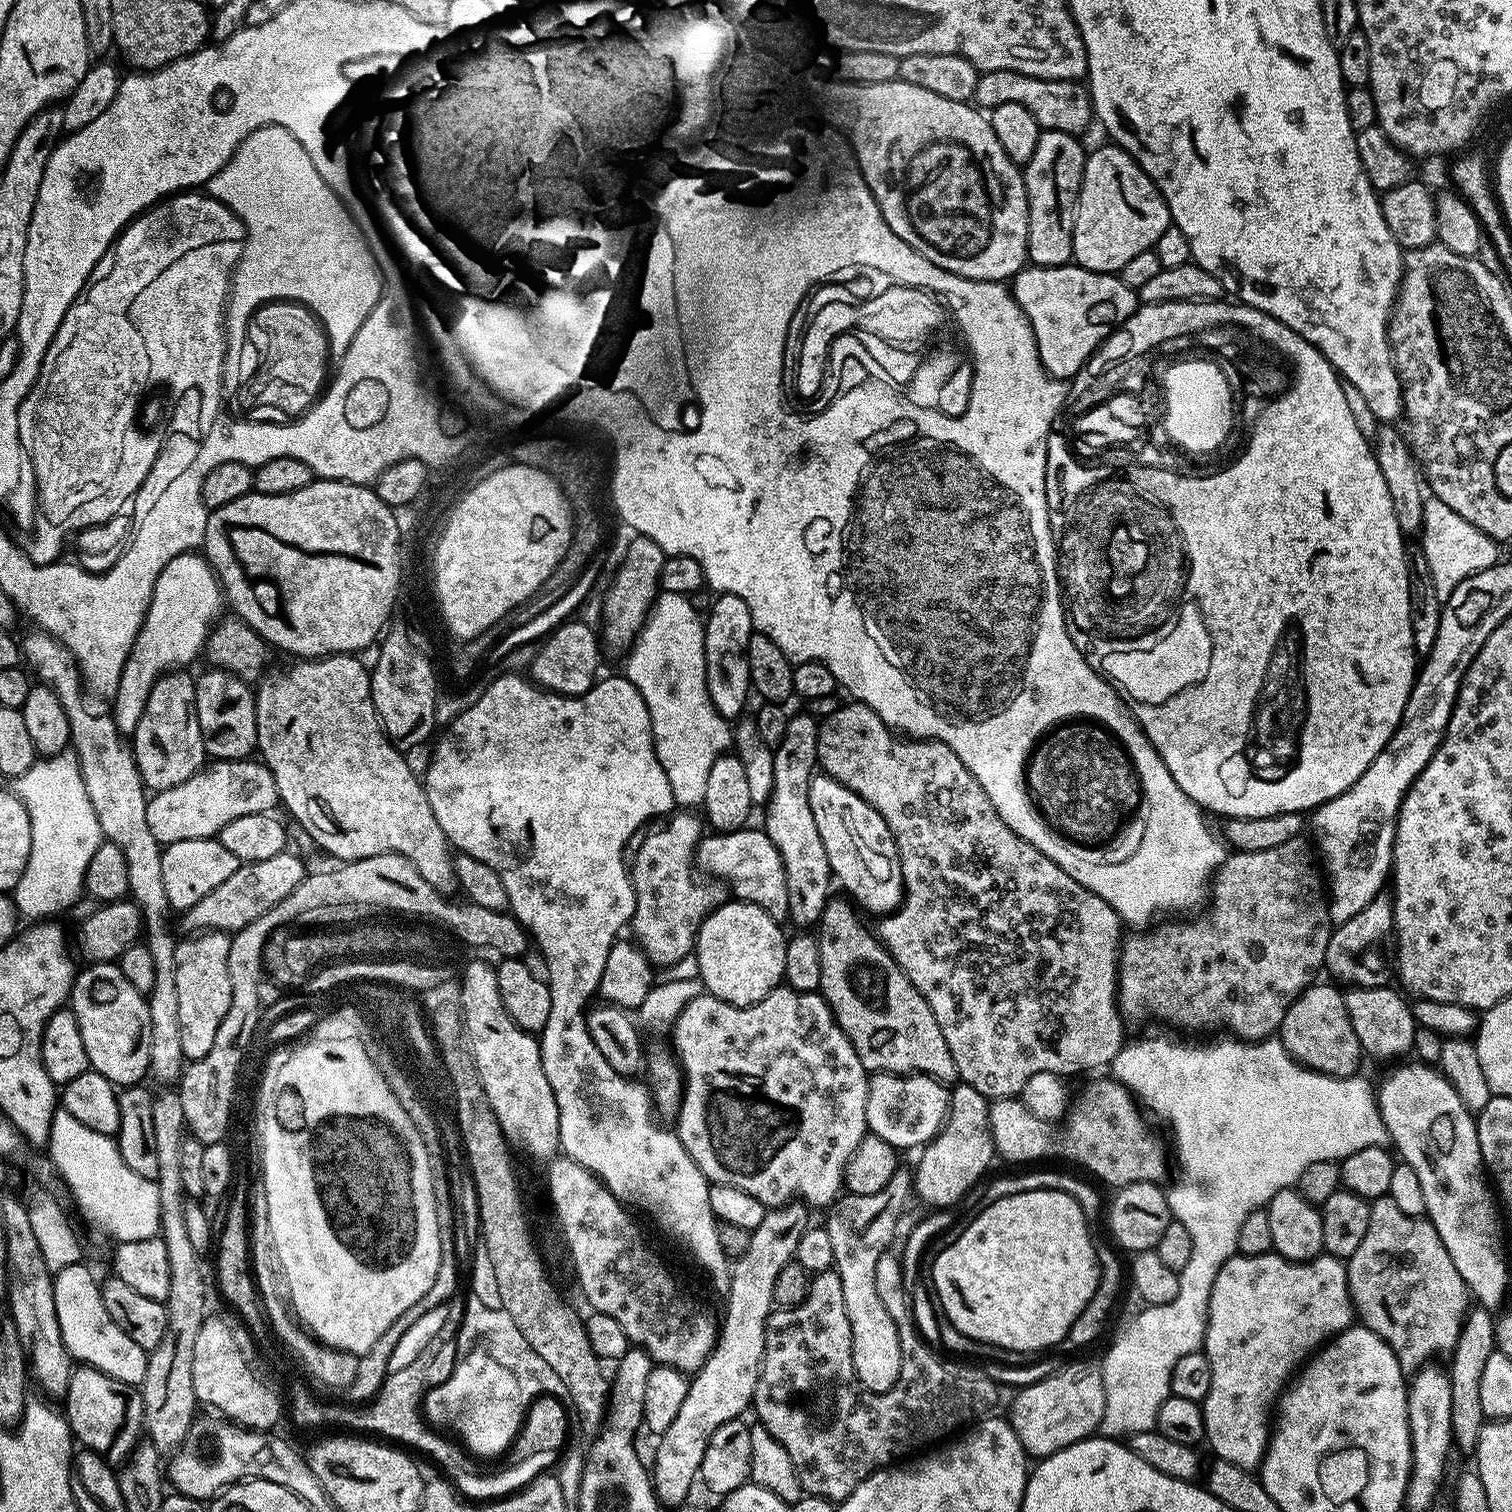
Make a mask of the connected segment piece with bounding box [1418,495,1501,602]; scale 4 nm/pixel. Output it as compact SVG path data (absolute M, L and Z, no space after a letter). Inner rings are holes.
M1429 495L1422 506L1422 526L1418 534L1419 547L1426 558L1426 566L1430 566L1430 578L1434 578L1434 591L1441 602L1454 594L1454 586L1490 566L1501 559L1497 541L1491 540L1478 526L1466 522L1462 514L1454 514L1446 502L1434 495Z

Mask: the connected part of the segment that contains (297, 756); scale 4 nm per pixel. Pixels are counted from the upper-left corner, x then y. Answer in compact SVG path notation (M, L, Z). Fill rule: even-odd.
M356 654L304 658L299 662L292 662L292 665L285 672L280 672L277 676L265 675L255 685L256 713L258 714L258 742L256 746L259 755L262 757L262 763L273 774L274 782L277 784L279 803L283 807L288 807L289 814L294 818L292 820L304 828L317 849L325 848L330 855L337 856L337 861L340 862L370 858L374 854L401 852L416 867L418 874L422 874L422 878L426 878L426 882L430 882L442 893L451 893L451 888L455 889L457 887L454 866L452 865L453 849L449 845L446 834L442 834L442 826L438 826L438 818L434 818L434 810L430 810L430 802L428 801L428 795L424 793L421 777L412 773L411 766L404 761L405 753L391 743L380 724L379 714L376 713L372 701L372 677L369 669L367 667L364 669L364 664L360 659L361 657Z

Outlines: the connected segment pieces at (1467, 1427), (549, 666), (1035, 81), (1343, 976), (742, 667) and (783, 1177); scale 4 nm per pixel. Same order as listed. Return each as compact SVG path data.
M1473 1307L1464 1317L1464 1325L1458 1334L1456 1347L1450 1353L1452 1364L1447 1365L1450 1378L1450 1426L1452 1427L1452 1443L1457 1449L1468 1454L1475 1453L1478 1438L1482 1434L1486 1417L1482 1410L1482 1370L1490 1354L1497 1351L1496 1322L1493 1313L1487 1308Z
M579 618L569 619L567 622L555 629L541 643L540 653L530 669L530 676L535 683L549 692L557 692L560 696L586 696L593 691L596 684L596 675L600 672L600 648L602 649L602 640L598 635L597 629L591 624L585 624Z
M1014 70L981 72L974 97L975 107L991 110L1006 102L1018 102L1018 106L1026 106L1026 110L1034 114L1038 126L1049 132L1065 132L1080 138L1094 124L1092 95L1088 93L1087 83L1079 80L1038 78L1030 74L1018 74Z
M1381 894L1373 898L1370 906L1350 922L1333 927L1332 937L1326 946L1324 968L1333 981L1354 988L1383 988L1394 976L1394 910L1391 895Z
M719 593L705 619L704 657L707 660L707 690L721 717L739 719L750 697L748 648L753 634L752 608L738 595Z
M781 986L770 990L770 994L762 998L762 1002L739 1008L722 1002L716 996L703 994L694 998L682 1010L670 1029L671 1036L674 1055L684 1070L684 1101L679 1116L675 1117L674 1131L679 1136L682 1146L690 1154L690 1158L694 1158L694 1162L702 1170L704 1177L712 1184L738 1186L738 1190L746 1190L746 1194L758 1198L758 1202L762 1202L768 1210L782 1208L795 1200L813 1209L814 1207L824 1208L823 1210L831 1209L842 1196L842 1189L845 1187L844 1171L854 1150L858 1150L864 1137L869 1135L866 1122L866 1098L870 1074L862 1066L862 1058L858 1058L850 1038L846 1038L846 1034L837 1026L834 1014L824 997L819 992L799 992Z

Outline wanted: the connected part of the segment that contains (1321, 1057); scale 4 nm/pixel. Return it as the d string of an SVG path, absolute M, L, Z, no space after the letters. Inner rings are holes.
M1313 982L1299 998L1286 1010L1286 1018L1282 1018L1278 1038L1286 1046L1286 1050L1299 1064L1312 1068L1327 1076L1355 1076L1361 1071L1362 1049L1358 1042L1358 1034L1354 1034L1354 1026L1350 1026L1350 1014L1346 1014L1344 992L1335 983L1320 984Z

